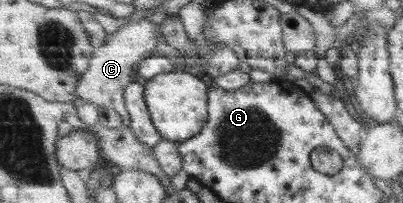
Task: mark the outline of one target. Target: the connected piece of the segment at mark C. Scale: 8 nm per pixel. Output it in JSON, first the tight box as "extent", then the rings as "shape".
{"extent":[75,18,162,126],"shape":[[[144,18],[131,21],[109,35],[106,45],[95,48],[89,70],[81,76],[75,87],[75,97],[78,101],[92,103],[98,107],[113,108],[120,113],[123,126],[132,126],[131,116],[125,103],[125,90],[134,79],[134,67],[142,60],[157,58],[157,35],[162,35],[162,25],[152,23]]]}

